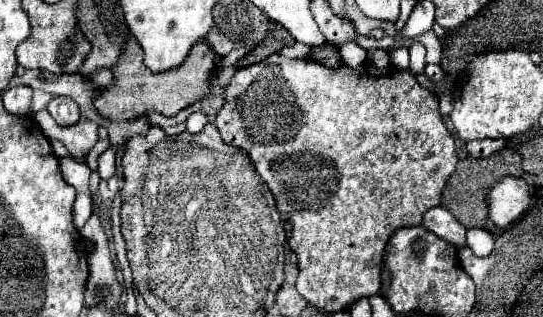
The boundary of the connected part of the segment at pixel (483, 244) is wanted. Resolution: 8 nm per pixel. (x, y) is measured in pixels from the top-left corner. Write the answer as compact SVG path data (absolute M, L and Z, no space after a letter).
M478 227L466 231L466 243L478 257L486 257L494 249L494 237L486 229L478 229Z

